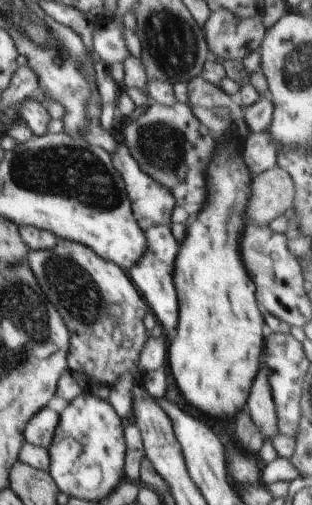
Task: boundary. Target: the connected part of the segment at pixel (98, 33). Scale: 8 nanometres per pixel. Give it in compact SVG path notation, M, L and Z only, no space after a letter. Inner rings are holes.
M121 16L113 18L107 28L97 28L93 31L93 44L97 56L104 64L110 66L123 63L130 56L125 36L123 36L123 20Z

